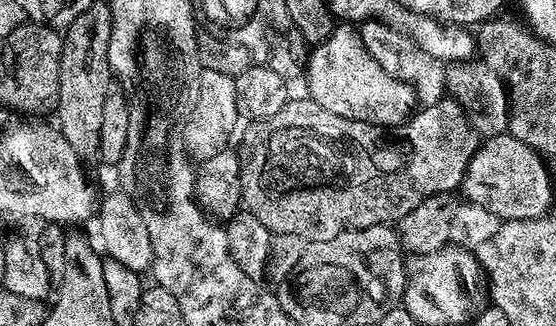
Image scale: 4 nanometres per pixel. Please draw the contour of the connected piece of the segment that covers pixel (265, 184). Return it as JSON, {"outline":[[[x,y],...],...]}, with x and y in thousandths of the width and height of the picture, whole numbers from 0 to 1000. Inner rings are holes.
{"outline":[[[556,294],[523,298],[511,319],[511,331],[504,331],[504,344],[495,344],[491,356],[482,356],[475,368],[451,371],[444,383],[450,390],[435,411],[435,439],[424,448],[428,549],[435,580],[433,629],[453,663],[460,663],[460,675],[468,675],[468,687],[475,687],[475,699],[482,699],[487,721],[540,724],[552,745],[590,736],[621,706],[646,706],[664,693],[714,684],[725,660],[741,650],[741,638],[748,638],[763,610],[777,604],[779,595],[808,598],[809,583],[822,586],[826,580],[831,537],[836,534],[838,509],[845,500],[845,482],[856,469],[863,445],[863,420],[860,423],[851,380],[845,377],[844,356],[838,350],[844,347],[835,344],[835,328],[827,316],[802,294],[784,319],[750,334],[737,353],[734,380],[714,390],[707,405],[696,405],[685,387],[671,387],[647,368],[626,368],[619,356],[604,356],[604,344],[590,344],[590,331],[576,331],[576,319],[563,313]]]}

